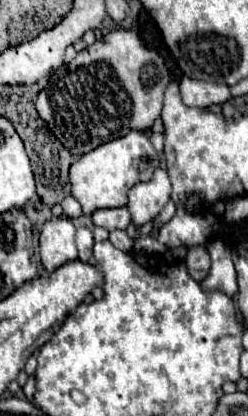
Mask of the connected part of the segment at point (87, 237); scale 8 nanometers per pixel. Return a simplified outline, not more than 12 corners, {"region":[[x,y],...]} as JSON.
{"region":[[77,229],[79,259],[93,261],[93,231]]}

